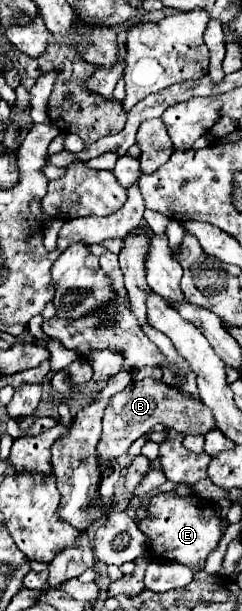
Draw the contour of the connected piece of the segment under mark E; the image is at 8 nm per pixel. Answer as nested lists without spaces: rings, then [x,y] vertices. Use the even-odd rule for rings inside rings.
[[[159,494],[153,496],[149,506],[147,506],[147,518],[139,520],[139,530],[143,530],[145,538],[147,538],[147,556],[151,560],[171,560],[171,562],[179,562],[189,566],[193,572],[201,570],[205,564],[205,558],[211,550],[215,550],[215,546],[221,540],[221,524],[225,524],[225,520],[221,520],[211,502],[203,500],[195,494],[191,496],[175,496],[175,494]]]

